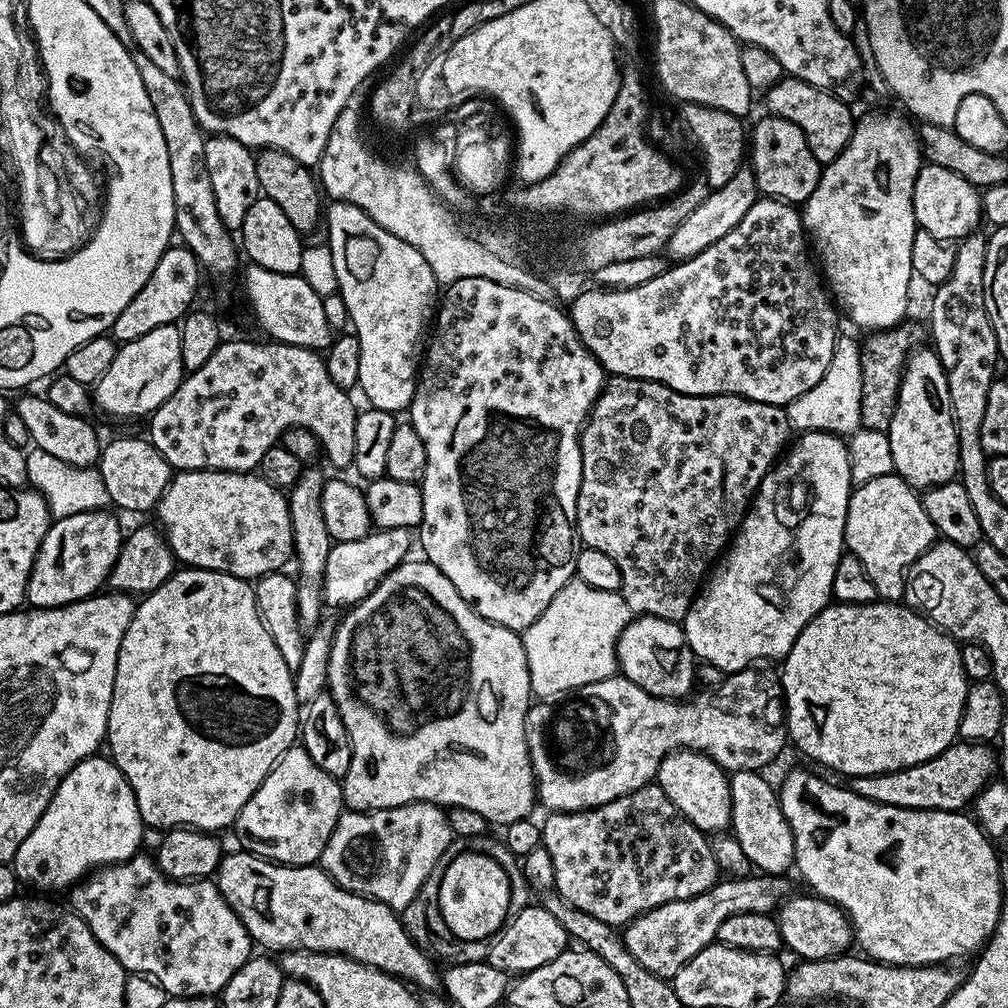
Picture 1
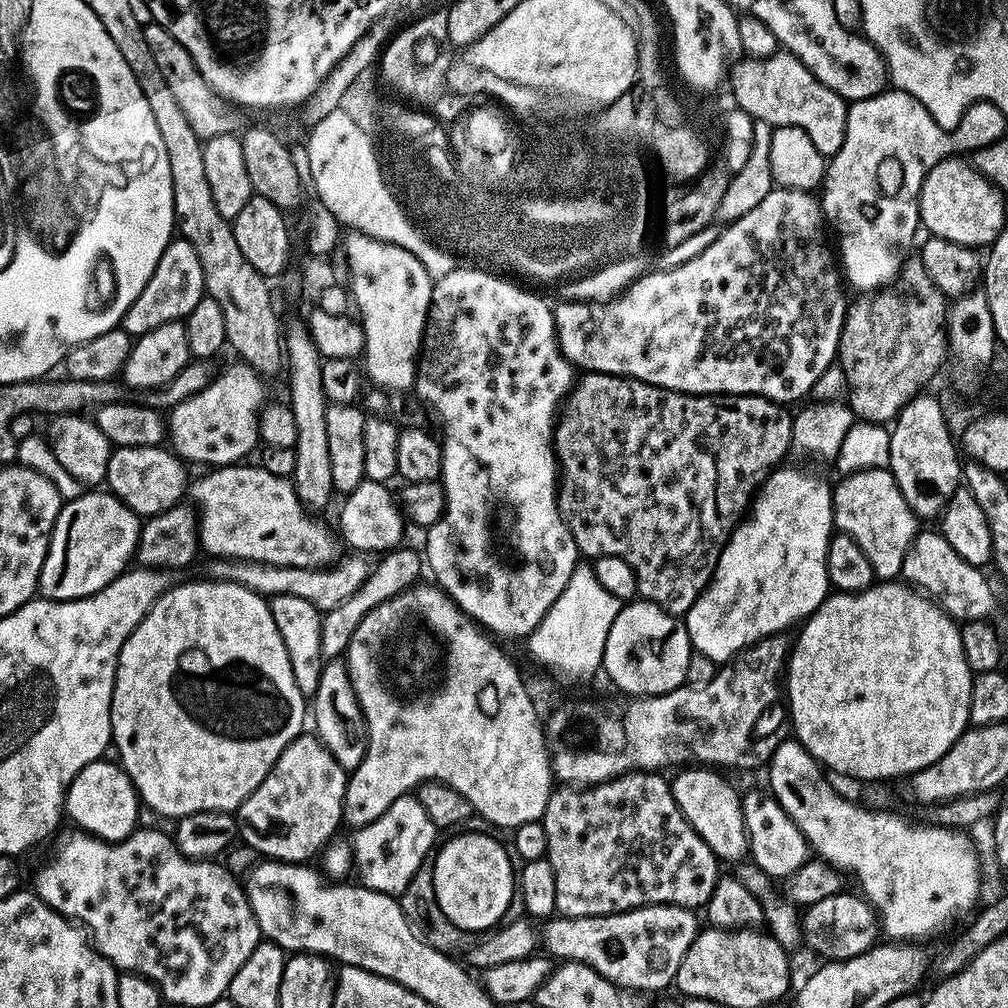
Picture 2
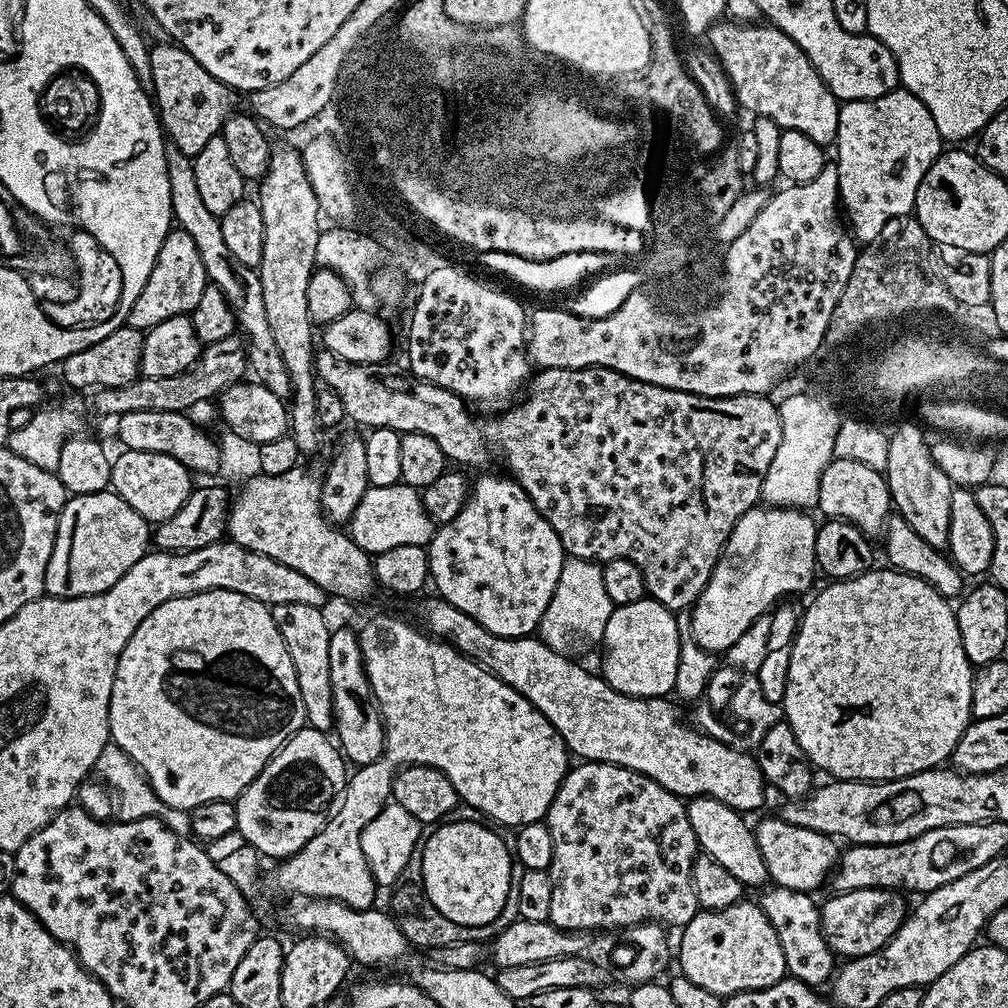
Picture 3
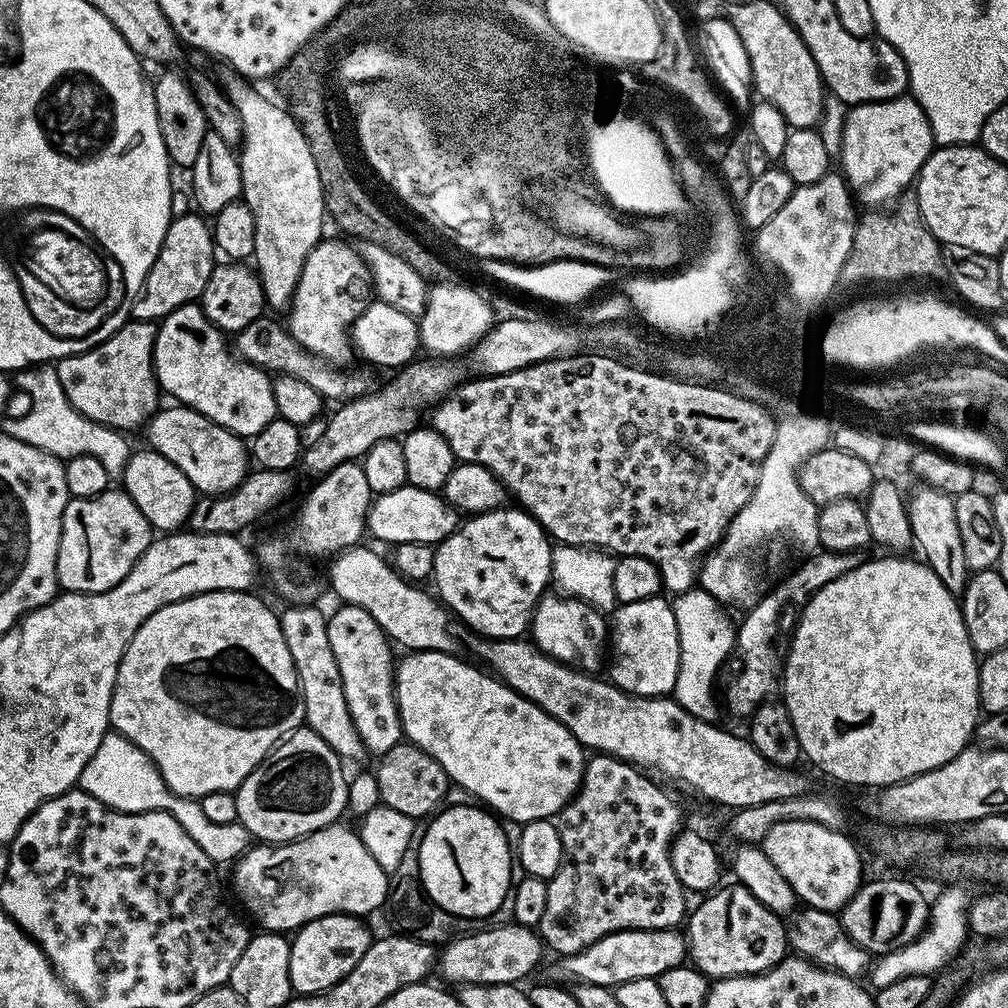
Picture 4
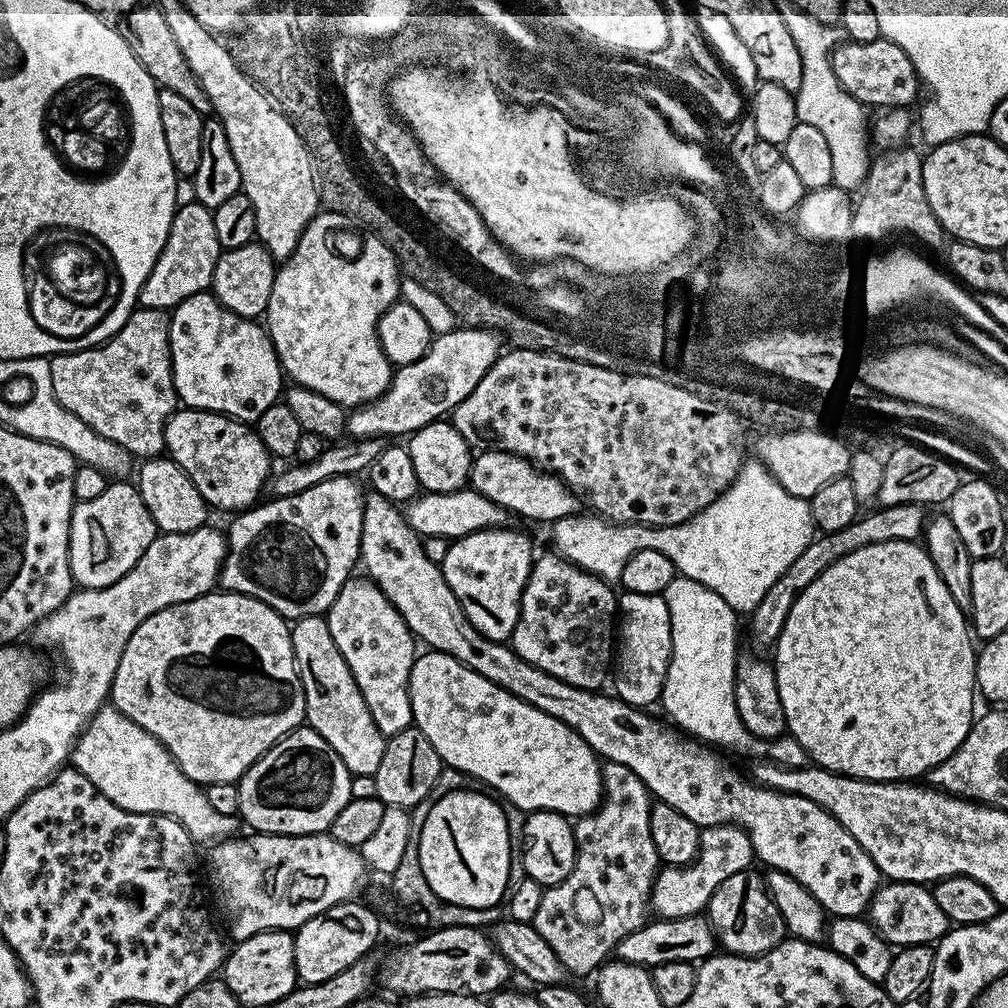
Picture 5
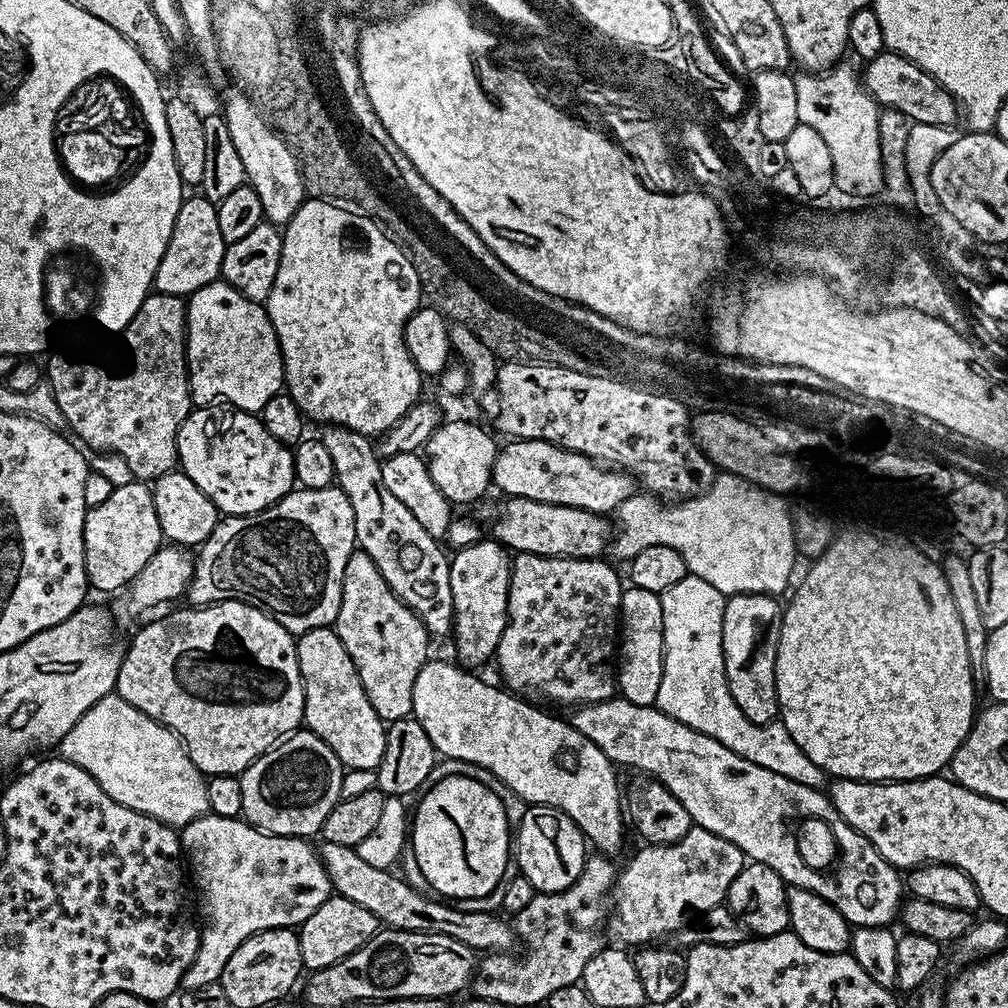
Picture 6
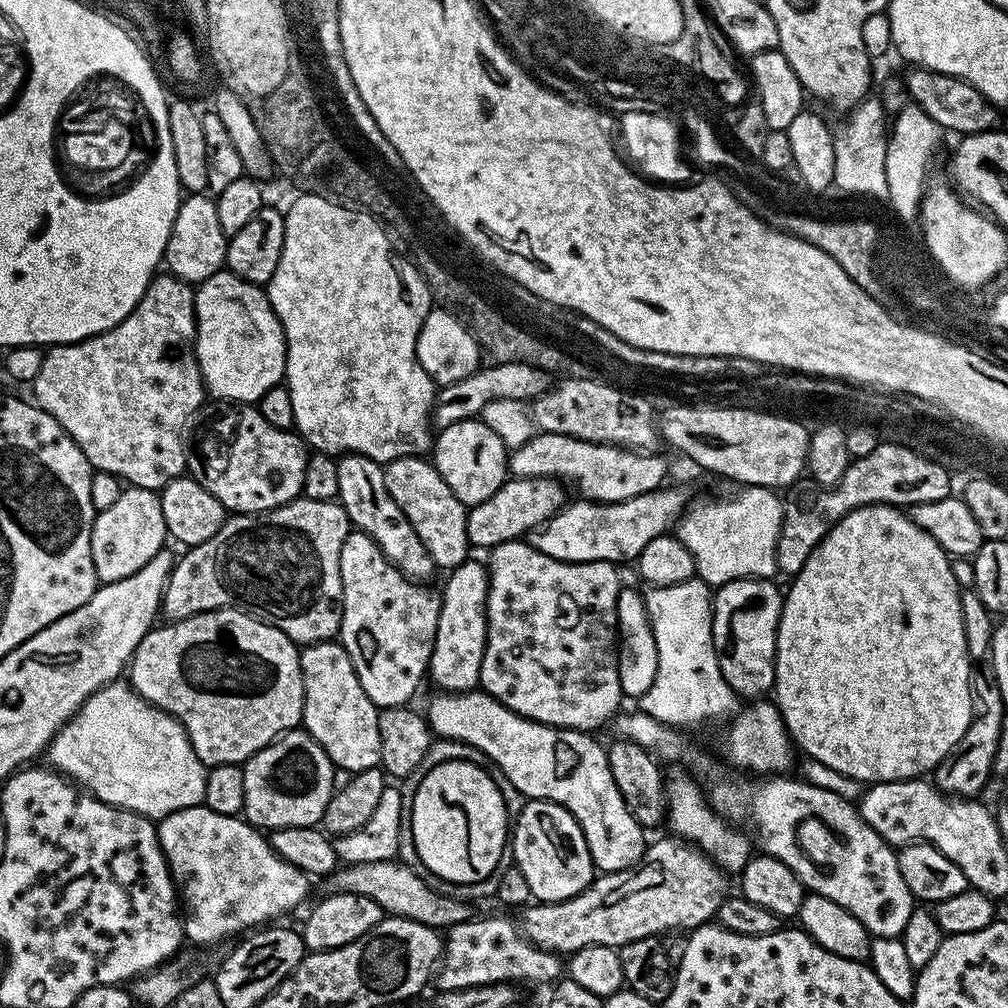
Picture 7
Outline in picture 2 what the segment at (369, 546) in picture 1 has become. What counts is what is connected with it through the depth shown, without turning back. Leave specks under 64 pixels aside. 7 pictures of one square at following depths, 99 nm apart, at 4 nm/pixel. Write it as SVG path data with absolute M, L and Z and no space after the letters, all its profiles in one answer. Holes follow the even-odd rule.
M352 554L349 560L342 560L333 566L299 568L293 564L259 564L253 560L220 558L213 563L216 565L213 566L211 575L221 580L229 580L232 584L246 586L250 591L265 598L294 594L294 598L310 602L310 606L314 606L323 614L334 610L334 606L346 602L346 598L350 598L350 594L354 594L354 590L362 586L370 571L369 565L364 565L363 555Z

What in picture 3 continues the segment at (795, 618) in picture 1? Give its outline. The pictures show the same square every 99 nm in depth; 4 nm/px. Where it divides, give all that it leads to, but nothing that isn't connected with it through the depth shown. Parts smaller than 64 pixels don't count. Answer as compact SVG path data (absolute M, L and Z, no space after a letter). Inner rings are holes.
M757 506L738 518L710 582L690 609L690 636L698 646L713 654L726 653L752 623L772 612L776 600L811 586L812 575L818 572L814 554L818 524L808 515L798 508Z

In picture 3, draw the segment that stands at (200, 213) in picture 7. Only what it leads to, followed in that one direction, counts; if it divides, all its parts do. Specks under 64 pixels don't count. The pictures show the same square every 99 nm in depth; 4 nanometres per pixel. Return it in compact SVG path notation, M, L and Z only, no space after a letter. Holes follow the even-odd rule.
M179 226L173 227L164 236L142 294L126 313L127 327L147 330L166 322L166 318L191 314L209 283L208 271L202 264L202 254L198 252L194 238Z

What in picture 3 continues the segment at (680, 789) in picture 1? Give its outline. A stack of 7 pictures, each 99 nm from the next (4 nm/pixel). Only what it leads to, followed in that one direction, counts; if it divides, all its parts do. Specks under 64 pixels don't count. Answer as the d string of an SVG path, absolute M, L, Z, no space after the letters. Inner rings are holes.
M709 796L689 799L686 807L697 845L707 856L726 866L726 870L730 870L730 874L734 874L734 878L738 878L738 882L742 882L749 889L759 889L769 883L768 867L762 858L762 850L756 841L753 825L748 825L744 821L747 819L741 813Z

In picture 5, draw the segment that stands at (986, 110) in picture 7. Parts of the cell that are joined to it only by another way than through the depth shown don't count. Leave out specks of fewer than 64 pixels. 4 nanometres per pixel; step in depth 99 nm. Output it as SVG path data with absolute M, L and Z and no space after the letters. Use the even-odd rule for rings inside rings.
M881 38L865 44L846 43L832 53L831 60L838 82L862 105L873 104L876 110L907 109L908 104L917 103L919 92L921 95L920 78L906 50L894 46L894 42L889 40Z

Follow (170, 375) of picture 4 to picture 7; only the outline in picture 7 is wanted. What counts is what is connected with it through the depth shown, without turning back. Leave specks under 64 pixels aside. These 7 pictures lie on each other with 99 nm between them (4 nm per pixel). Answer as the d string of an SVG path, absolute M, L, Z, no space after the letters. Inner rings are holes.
M221 270L200 281L196 293L196 360L209 397L220 402L252 404L266 394L275 384L284 380L284 367L288 353L288 341L284 339L284 327L274 314L267 291L261 285L238 278L233 272Z

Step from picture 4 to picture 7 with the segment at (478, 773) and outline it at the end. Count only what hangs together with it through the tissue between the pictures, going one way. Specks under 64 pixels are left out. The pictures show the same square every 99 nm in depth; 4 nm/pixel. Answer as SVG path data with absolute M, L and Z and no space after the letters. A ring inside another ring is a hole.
M473 690L471 692L445 692L441 691L440 696L436 696L428 704L428 712L426 711L426 719L429 728L437 737L443 738L448 742L455 742L457 744L469 744L470 746L478 747L484 754L488 754L490 758L502 768L506 777L510 778L510 781L518 788L524 798L528 800L549 800L555 804L560 804L572 817L578 822L578 826L582 830L582 834L586 838L586 846L590 850L590 858L593 865L601 873L606 872L621 872L627 868L635 868L644 858L646 851L646 836L645 829L640 827L640 823L637 822L630 814L630 810L626 806L626 802L622 798L622 794L618 790L618 786L614 786L614 774L610 774L610 762L608 761L608 753L605 745L599 744L598 741L592 740L593 738L589 733L576 732L572 728L552 728L549 724L539 724L533 720L527 720L524 716L519 716L514 710L510 710L506 706L502 706L502 702L498 702L494 697L489 696L487 692L483 690Z

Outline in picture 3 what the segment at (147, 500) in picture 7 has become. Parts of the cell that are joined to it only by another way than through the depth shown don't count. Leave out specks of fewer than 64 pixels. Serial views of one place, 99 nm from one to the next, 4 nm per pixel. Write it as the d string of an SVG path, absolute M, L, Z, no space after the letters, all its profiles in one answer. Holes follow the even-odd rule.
M111 490L72 496L60 511L54 550L46 566L44 591L49 596L93 596L105 592L150 548L150 524Z

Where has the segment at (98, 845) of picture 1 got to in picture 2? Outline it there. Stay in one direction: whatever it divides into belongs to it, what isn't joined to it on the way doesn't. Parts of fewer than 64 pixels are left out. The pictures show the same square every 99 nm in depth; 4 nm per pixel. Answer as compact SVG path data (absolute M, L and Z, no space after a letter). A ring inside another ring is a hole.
M101 758L90 762L76 775L74 782L68 787L68 794L64 797L64 807L67 819L77 824L77 829L101 840L125 840L138 827L136 815L142 809L141 801L136 795L136 787L132 779L124 773L119 763Z

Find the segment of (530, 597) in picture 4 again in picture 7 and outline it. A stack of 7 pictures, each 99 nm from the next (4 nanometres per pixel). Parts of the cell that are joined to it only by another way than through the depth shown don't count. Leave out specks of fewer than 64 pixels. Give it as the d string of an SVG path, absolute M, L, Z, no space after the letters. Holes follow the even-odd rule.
M469 558L464 563L447 573L448 581L444 584L440 602L440 617L436 631L436 648L428 663L427 675L437 684L437 689L445 692L471 692L479 685L482 670L482 654L486 650L486 634L488 633L488 570L483 563Z

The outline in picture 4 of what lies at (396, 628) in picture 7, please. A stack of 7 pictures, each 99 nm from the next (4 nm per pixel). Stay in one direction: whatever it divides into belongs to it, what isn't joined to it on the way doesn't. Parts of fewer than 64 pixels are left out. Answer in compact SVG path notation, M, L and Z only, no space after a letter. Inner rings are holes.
M341 603L339 607L336 613L328 616L330 650L334 650L334 662L338 662L338 674L342 674L342 690L346 694L346 706L350 710L350 718L354 722L360 741L364 744L365 753L372 755L373 752L373 757L379 758L394 750L394 746L402 740L400 715L396 705L394 659L392 660L394 648L388 635L380 629L378 622L374 622L374 618L370 618L370 614L366 614L366 610L362 610L362 606Z

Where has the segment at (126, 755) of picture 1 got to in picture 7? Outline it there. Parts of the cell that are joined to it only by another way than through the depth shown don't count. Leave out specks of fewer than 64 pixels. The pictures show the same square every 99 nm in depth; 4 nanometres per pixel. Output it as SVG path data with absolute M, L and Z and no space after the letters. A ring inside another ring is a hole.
M215 608L212 612L203 612L185 620L161 623L159 626L153 627L151 632L146 633L142 642L138 642L136 652L130 661L130 673L132 672L130 687L143 700L148 700L155 708L161 708L164 712L168 712L181 724L194 746L194 754L198 754L198 758L205 766L217 764L243 765L245 760L250 759L258 750L262 750L268 744L271 744L277 736L283 736L285 732L293 731L303 721L304 683L302 682L302 670L300 669L300 654L301 649L289 636L282 634L282 630L278 630L272 624L267 624L264 620L253 616L252 613L238 608Z

